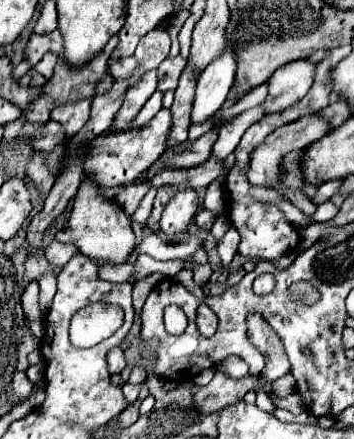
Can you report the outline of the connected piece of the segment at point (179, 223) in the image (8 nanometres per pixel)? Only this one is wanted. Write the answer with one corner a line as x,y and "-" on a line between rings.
195,189
177,191
161,215
161,231
165,235
177,235
187,231
197,209
199,209
199,199

